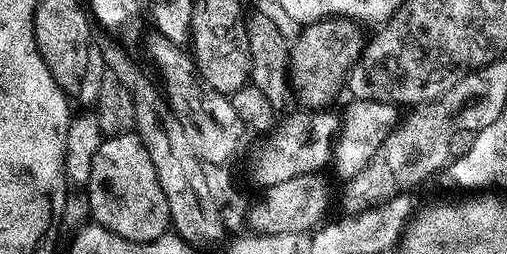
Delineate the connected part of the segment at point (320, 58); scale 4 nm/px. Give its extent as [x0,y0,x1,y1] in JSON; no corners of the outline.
[286,18,366,110]

